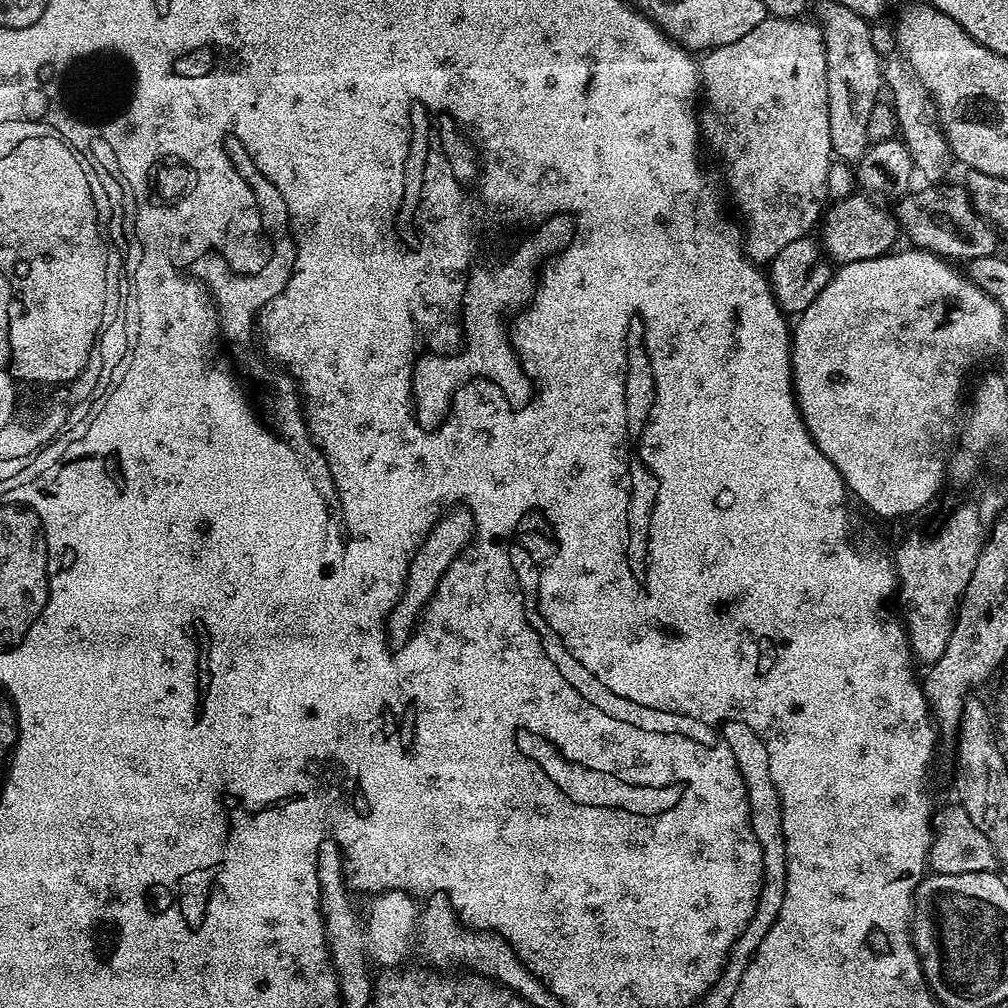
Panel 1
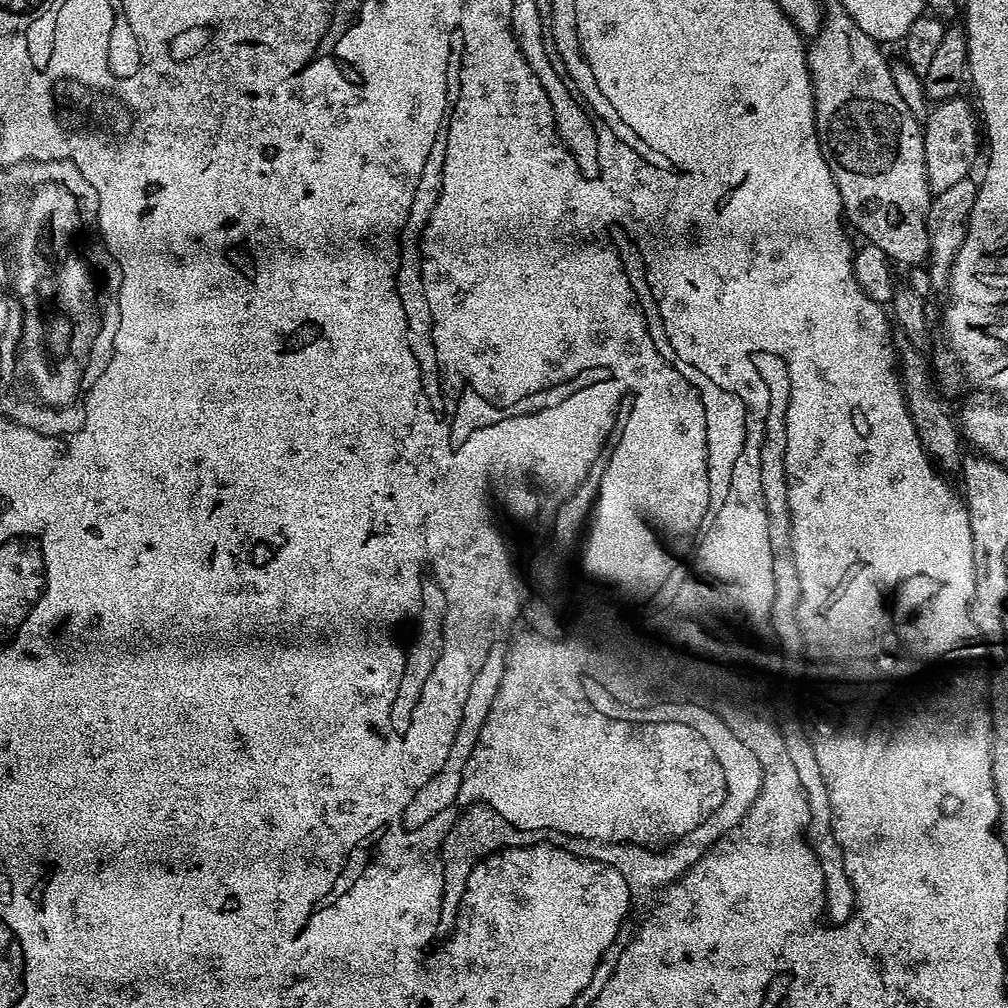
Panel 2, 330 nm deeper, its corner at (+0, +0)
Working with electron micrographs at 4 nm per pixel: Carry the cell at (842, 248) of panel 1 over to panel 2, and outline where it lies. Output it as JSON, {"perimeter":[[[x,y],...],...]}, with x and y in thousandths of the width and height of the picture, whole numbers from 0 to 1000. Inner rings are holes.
{"perimeter":[[[951,94],[943,95],[941,99],[932,100],[924,108],[921,119],[915,123],[919,173],[921,185],[926,191],[939,188],[941,185],[946,185],[946,181],[961,178],[963,171],[960,170],[968,159],[968,146],[971,143],[973,146],[974,143],[973,136],[970,134],[969,114],[966,112],[965,104],[963,102],[960,104],[956,98],[955,94]]]}

